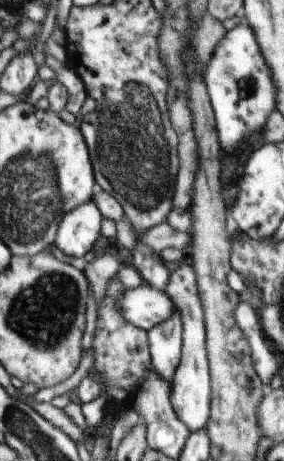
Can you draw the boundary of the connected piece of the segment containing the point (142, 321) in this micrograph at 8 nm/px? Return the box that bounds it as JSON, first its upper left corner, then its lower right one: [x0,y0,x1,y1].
[120,284,177,331]

